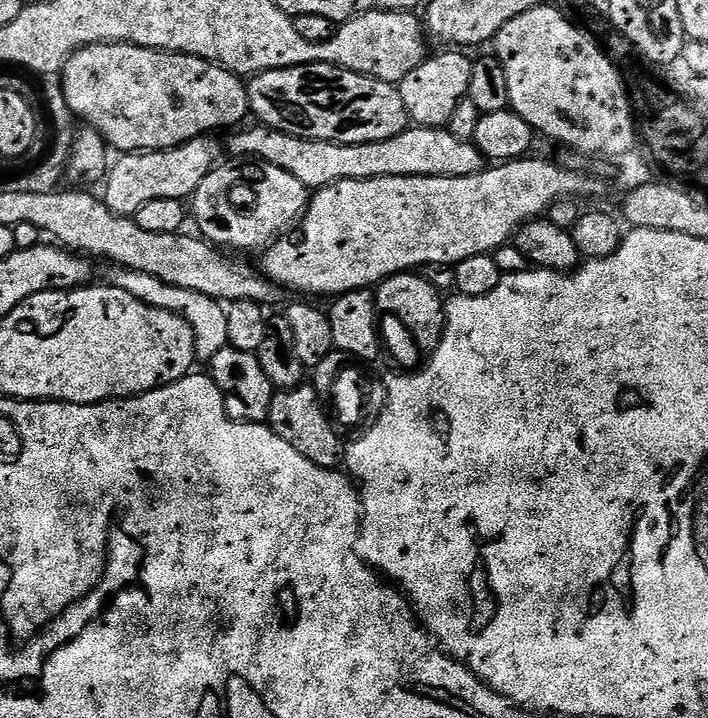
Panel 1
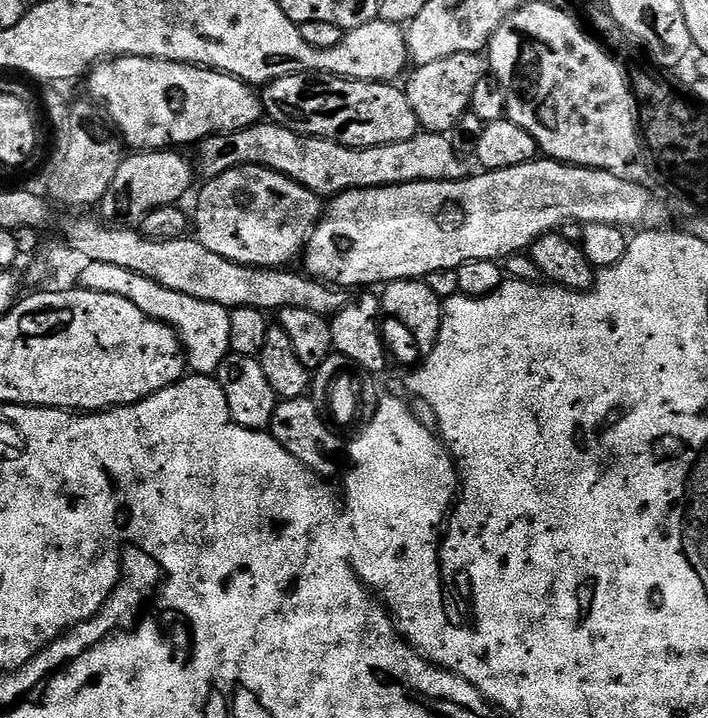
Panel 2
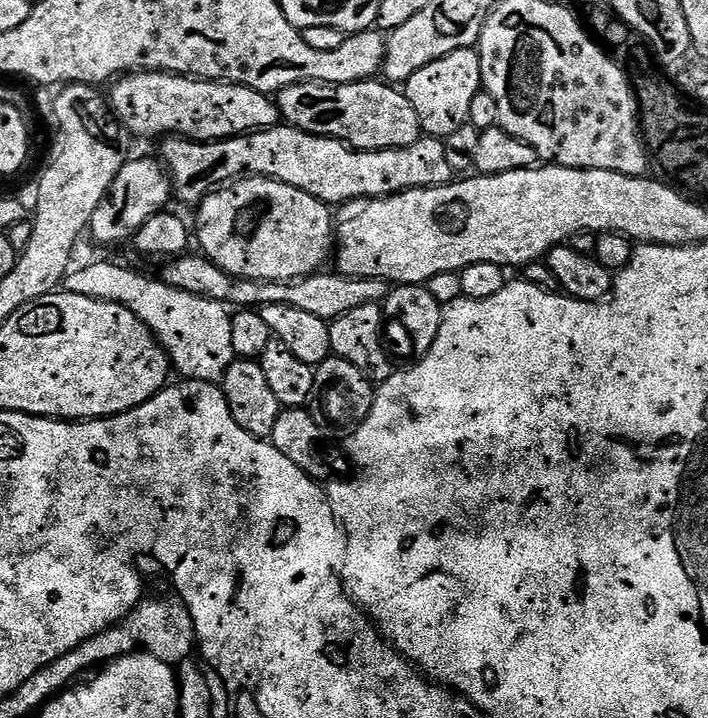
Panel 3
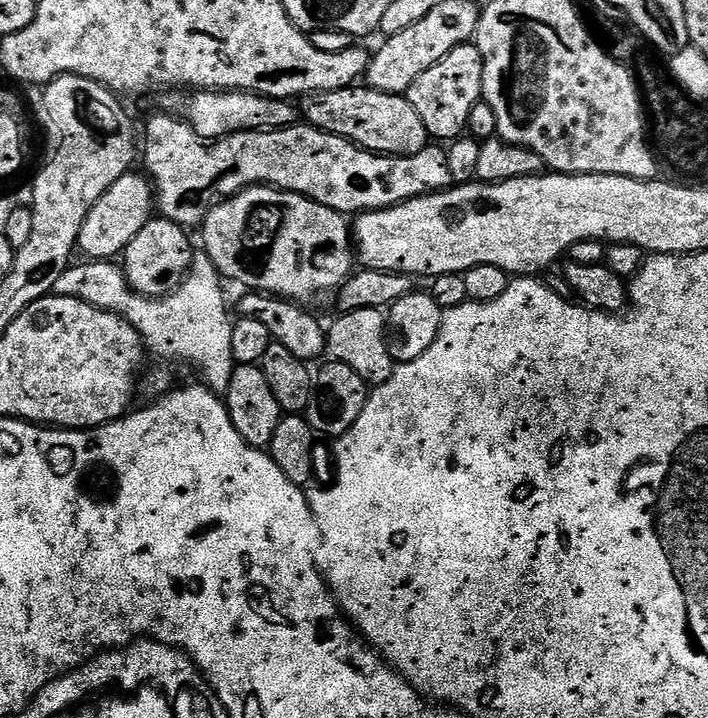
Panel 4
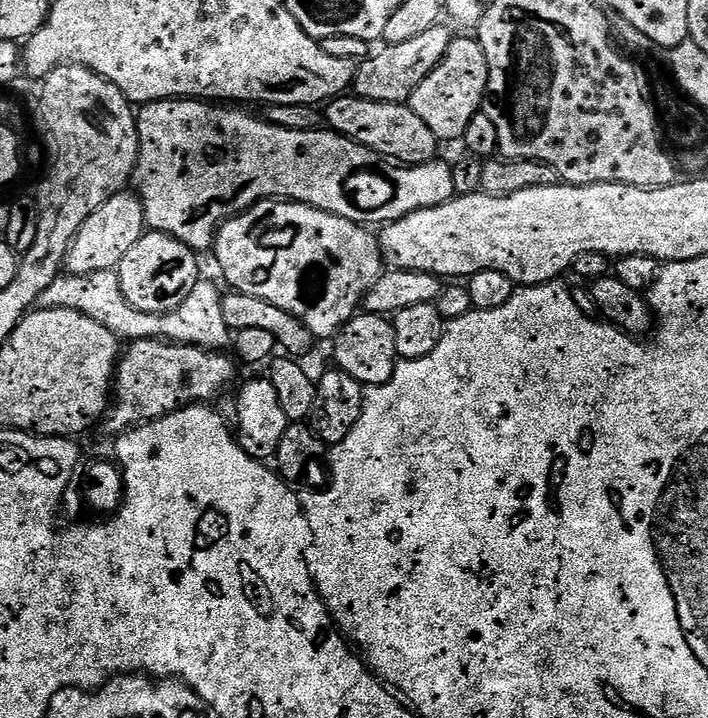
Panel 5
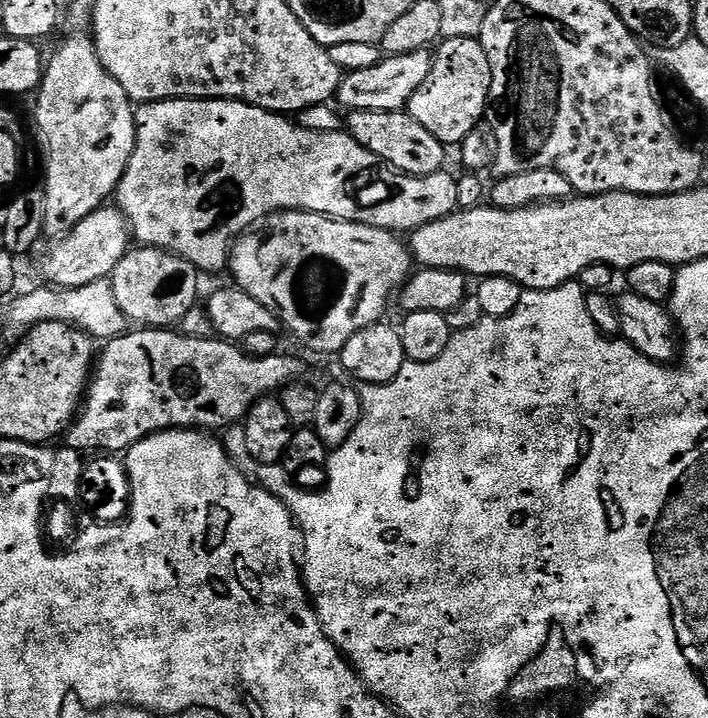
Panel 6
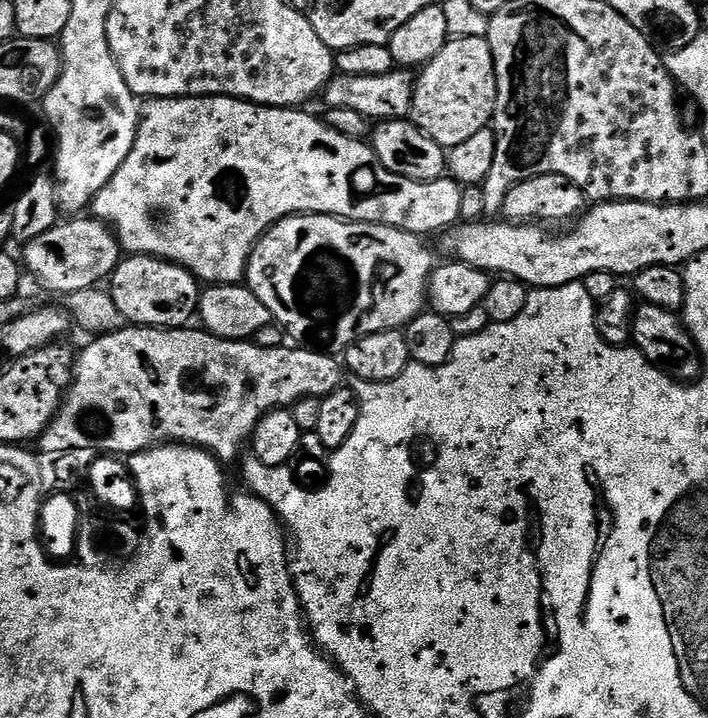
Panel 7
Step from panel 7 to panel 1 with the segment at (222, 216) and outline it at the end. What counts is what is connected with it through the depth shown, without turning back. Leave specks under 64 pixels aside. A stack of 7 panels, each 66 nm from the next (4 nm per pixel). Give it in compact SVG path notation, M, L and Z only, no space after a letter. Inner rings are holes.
M409 126L394 138L369 144L307 140L273 128L255 127L245 127L240 130L245 132L232 134L237 136L229 138L227 155L232 158L255 158L282 166L286 174L294 174L294 178L298 178L298 182L305 184L309 190L319 190L343 180L369 180L383 176L469 176L481 171L486 164L475 144L458 142L447 127Z

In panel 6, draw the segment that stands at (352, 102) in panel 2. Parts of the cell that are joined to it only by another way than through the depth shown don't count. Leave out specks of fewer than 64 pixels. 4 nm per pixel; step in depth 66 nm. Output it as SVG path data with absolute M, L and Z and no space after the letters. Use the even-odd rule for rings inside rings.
M362 110L361 112L349 111L346 116L346 131L354 137L364 148L368 148L383 163L399 168L408 176L425 176L441 171L445 167L445 145L425 130L423 126L414 122L407 111L387 112L386 110Z

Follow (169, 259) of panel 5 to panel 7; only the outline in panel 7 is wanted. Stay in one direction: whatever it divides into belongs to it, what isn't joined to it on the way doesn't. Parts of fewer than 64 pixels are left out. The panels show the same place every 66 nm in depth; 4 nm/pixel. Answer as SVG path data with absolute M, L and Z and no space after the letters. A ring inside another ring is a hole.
M128 254L111 274L110 291L114 306L118 306L129 325L175 330L193 323L200 307L202 284L190 270L168 260Z

